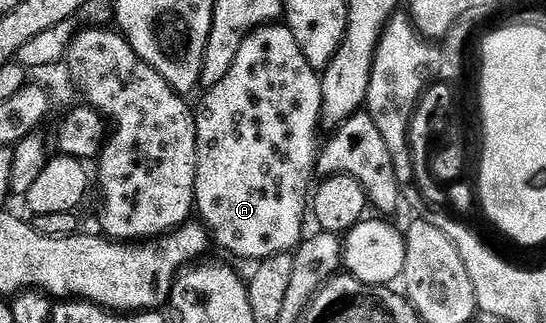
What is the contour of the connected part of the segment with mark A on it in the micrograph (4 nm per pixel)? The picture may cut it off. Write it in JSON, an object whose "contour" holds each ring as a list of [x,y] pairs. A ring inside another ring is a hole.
{"contour":[[[279,22],[264,24],[251,32],[241,42],[241,50],[237,50],[237,58],[233,58],[233,66],[229,66],[229,74],[217,82],[217,86],[206,89],[207,97],[203,100],[203,109],[195,112],[195,125],[197,126],[197,174],[195,175],[195,208],[198,219],[207,229],[210,239],[215,240],[231,256],[239,260],[252,260],[258,262],[267,260],[282,252],[294,253],[304,239],[303,219],[309,216],[309,197],[313,192],[311,179],[317,176],[317,165],[321,151],[319,128],[323,118],[323,82],[317,75],[317,70],[309,66],[301,46],[297,46],[297,38]]]}

